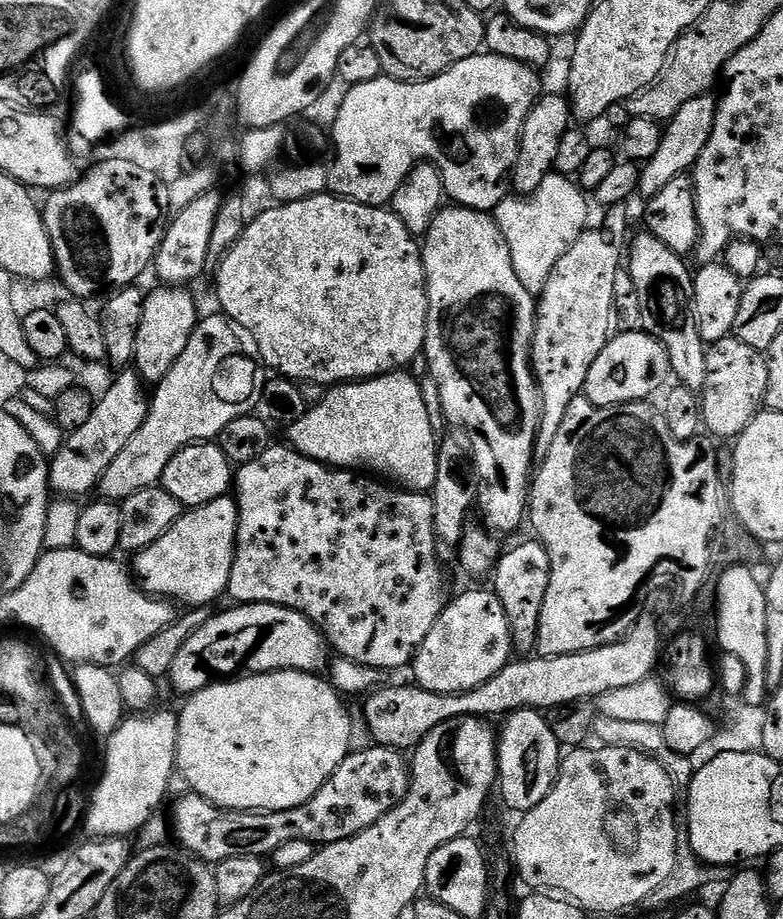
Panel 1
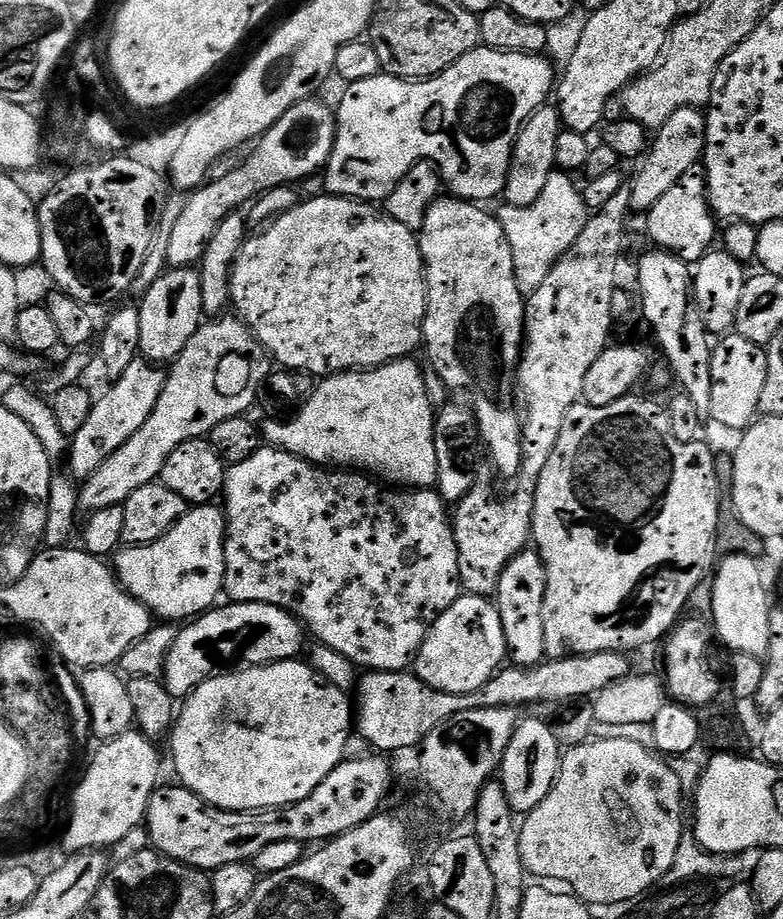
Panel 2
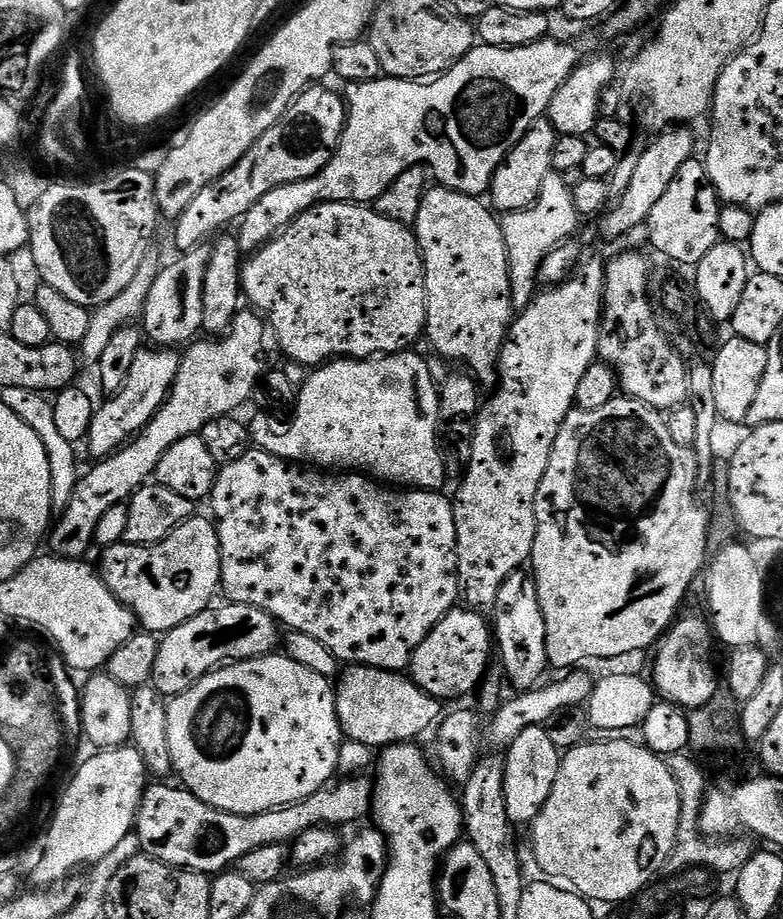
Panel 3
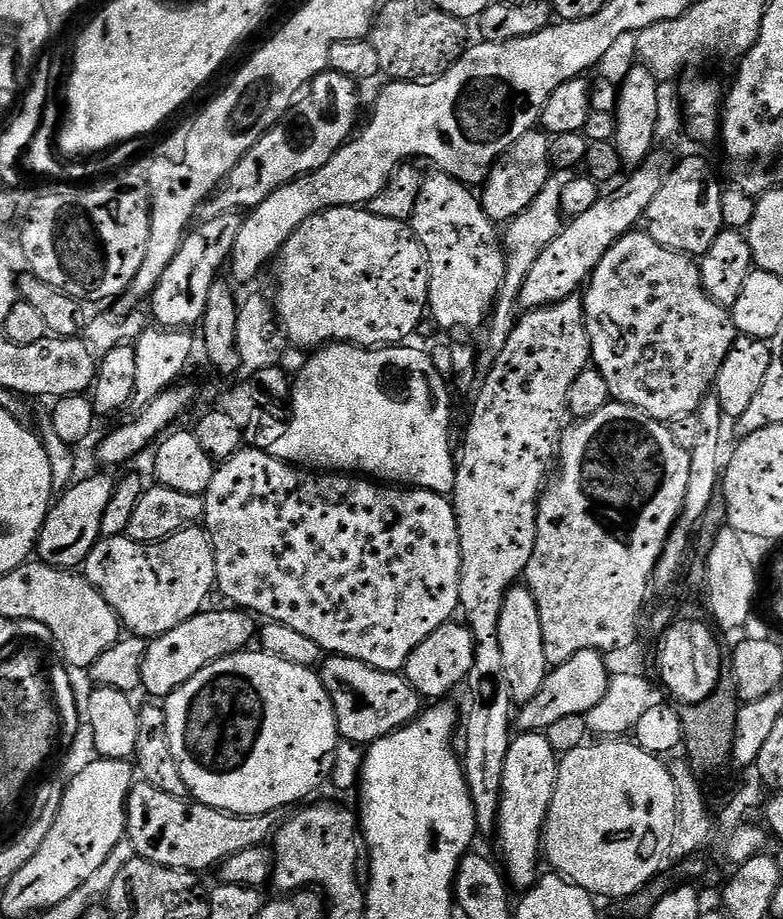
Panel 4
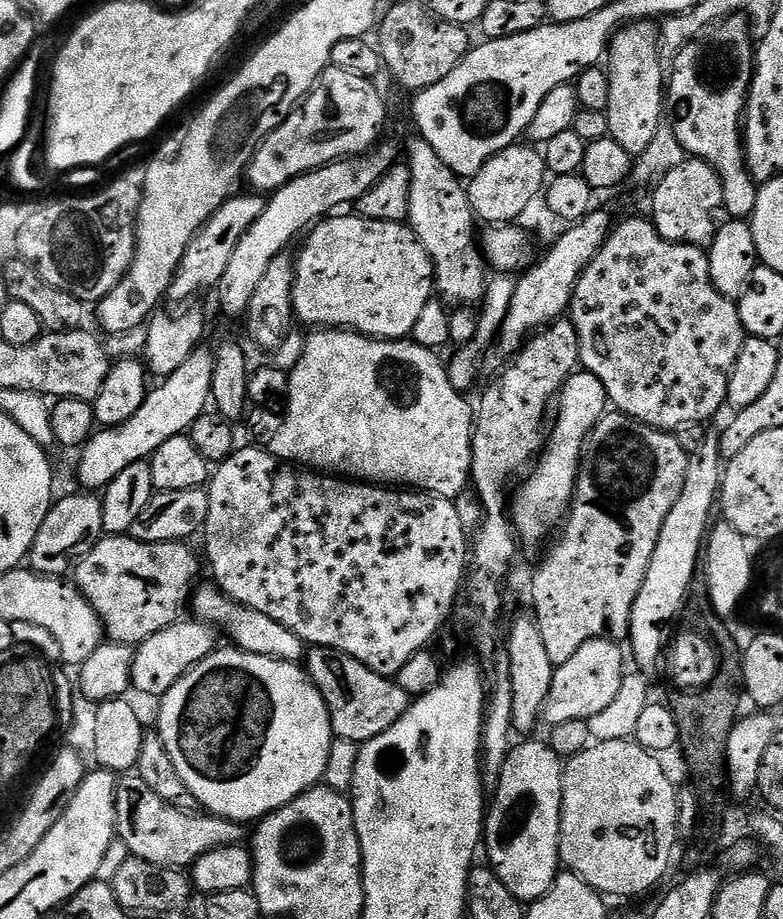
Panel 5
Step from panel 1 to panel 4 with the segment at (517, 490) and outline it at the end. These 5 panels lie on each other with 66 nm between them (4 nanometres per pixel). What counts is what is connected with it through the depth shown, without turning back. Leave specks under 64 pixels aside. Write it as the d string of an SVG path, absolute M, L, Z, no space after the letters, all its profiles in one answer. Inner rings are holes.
M432 170L432 173L424 176L424 185L418 194L418 206L414 206L410 227L428 255L427 311L435 327L440 330L480 327L483 329L489 323L492 309L500 296L500 287L504 285L506 253L501 233L494 221L484 212L479 195L469 185L456 180L450 174Z

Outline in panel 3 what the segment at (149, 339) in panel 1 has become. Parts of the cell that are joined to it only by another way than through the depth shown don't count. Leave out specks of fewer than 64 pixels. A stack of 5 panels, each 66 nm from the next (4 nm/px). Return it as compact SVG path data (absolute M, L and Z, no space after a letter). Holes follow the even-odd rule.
M201 246L192 248L188 252L177 255L177 260L170 264L165 263L157 276L157 281L150 289L148 299L142 315L142 332L145 337L148 336L153 345L161 348L179 349L179 344L187 345L189 342L197 339L198 333L203 329L202 322L202 282L206 282L206 266L210 262L212 254L211 247Z

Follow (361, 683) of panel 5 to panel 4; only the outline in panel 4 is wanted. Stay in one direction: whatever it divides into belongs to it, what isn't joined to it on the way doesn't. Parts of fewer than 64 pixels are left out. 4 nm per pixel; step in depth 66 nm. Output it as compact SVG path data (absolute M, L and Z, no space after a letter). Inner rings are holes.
M345 656L323 657L318 668L320 681L332 699L336 711L336 730L345 741L367 746L412 723L422 711L422 698L403 675L383 672Z

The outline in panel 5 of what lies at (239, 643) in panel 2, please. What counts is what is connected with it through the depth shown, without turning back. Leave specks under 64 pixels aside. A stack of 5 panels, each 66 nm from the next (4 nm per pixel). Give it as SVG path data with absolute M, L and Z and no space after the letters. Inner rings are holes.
M195 618L181 619L175 624L166 626L166 630L158 630L150 638L146 638L135 649L136 657L132 667L132 688L140 691L144 696L159 698L166 695L170 686L178 682L198 662L202 662L214 651L216 644L217 629Z

